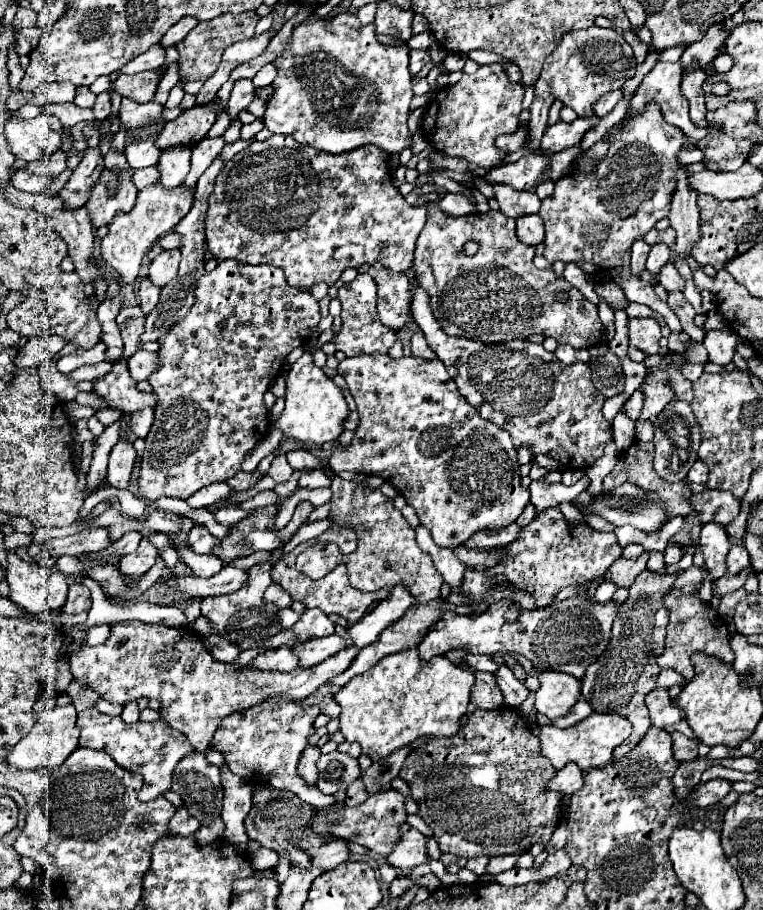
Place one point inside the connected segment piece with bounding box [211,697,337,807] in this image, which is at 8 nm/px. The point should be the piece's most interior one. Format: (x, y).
(262, 744)

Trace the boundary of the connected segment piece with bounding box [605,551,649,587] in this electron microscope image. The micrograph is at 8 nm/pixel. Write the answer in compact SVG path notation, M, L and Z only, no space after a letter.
M643 551L643 555L639 555L639 557L617 559L617 561L609 567L605 579L617 583L619 587L629 587L629 585L633 583L633 579L645 569L647 559L649 559L649 551Z

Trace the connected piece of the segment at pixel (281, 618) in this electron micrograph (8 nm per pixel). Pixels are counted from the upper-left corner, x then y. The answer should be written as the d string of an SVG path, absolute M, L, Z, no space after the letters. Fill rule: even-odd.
M279 609L279 613L277 613L277 621L281 625L285 625L285 629L289 629L297 619L299 619L299 615L295 611L291 611L291 609Z

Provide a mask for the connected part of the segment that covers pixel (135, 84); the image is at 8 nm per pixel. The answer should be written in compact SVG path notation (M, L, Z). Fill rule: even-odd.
M159 69L137 75L119 75L113 81L113 91L137 103L147 103L153 99L157 83L159 83Z

